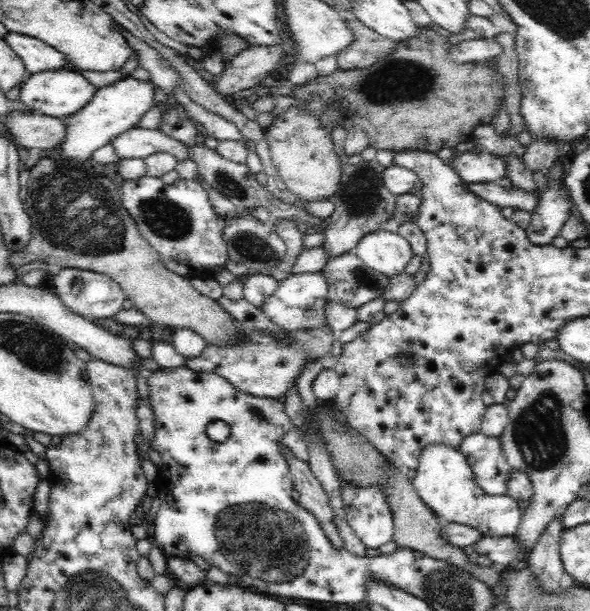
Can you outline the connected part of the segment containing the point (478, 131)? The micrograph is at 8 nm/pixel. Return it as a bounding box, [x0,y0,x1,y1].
[472,123,526,157]

